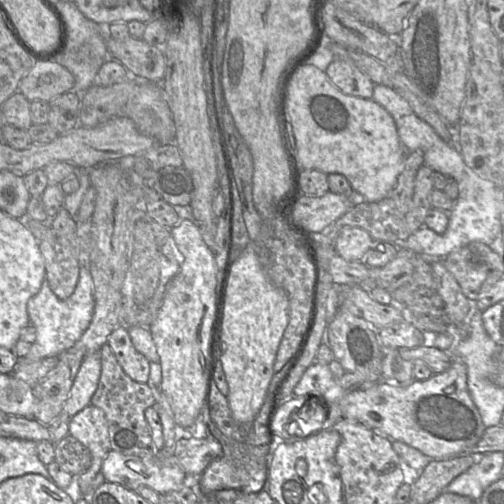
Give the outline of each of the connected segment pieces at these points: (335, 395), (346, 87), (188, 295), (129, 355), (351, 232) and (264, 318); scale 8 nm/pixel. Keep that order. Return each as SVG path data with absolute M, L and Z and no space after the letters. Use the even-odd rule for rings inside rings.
M458 355L451 356L451 365L446 371L433 374L429 379L414 380L408 386L379 381L355 391L343 390L337 384L328 365L314 362L302 375L293 390L293 395L297 397L312 396L309 398L310 402L321 399L325 403L337 403L342 411L343 418L357 421L390 440L401 441L433 460L444 460L468 453L478 443L486 429L468 390L466 365Z
M334 59L325 74L342 93L372 99L374 83L352 61Z
M182 218L170 231L175 248L180 255L181 265L179 271L168 284L163 303L148 329L152 334L159 355L162 371L160 390L170 404L175 424L180 429L194 429L199 424L200 413L208 389L207 359L214 326L217 265L212 250L203 240L201 231L192 218Z
M118 325L108 337L107 343L123 371L134 381L147 383L150 362L134 348L128 327Z
M344 228L335 239L335 250L347 261L363 261L373 240L372 236L362 228Z
M250 241L234 260L229 275L218 355L229 388L226 398L235 421L232 434L239 441L244 441L248 436L247 429L265 401L274 375L276 354L288 322L288 298L270 281L260 261L258 249Z

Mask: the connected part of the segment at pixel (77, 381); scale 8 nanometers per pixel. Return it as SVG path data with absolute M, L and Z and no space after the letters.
M96 351L84 357L73 381L62 414L73 417L88 406L94 395L101 374L100 352Z

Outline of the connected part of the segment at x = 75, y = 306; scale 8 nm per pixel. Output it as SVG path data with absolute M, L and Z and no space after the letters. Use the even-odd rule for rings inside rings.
M87 266L80 267L79 278L73 294L60 300L51 290L45 277L40 291L29 299L27 312L31 325L36 329L36 340L28 354L19 361L38 361L43 358L59 356L70 349L89 327L94 312L94 283Z

